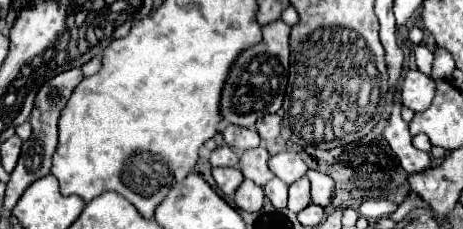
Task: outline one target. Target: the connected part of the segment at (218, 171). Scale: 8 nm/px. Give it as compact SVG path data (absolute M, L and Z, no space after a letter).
M213 168L213 178L225 196L233 196L243 182L243 174L239 168Z

